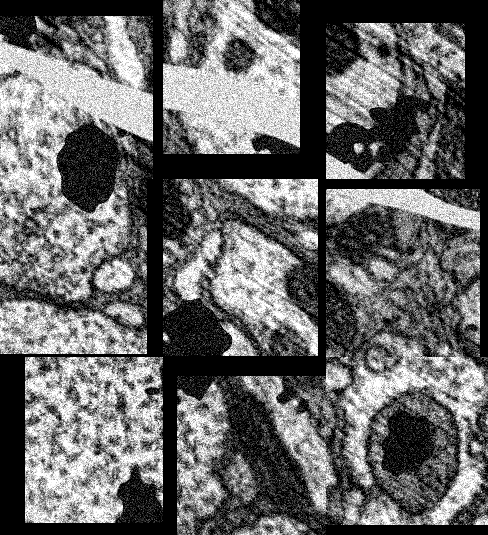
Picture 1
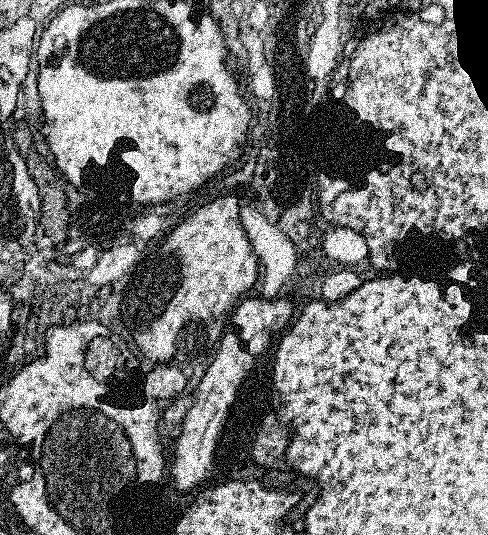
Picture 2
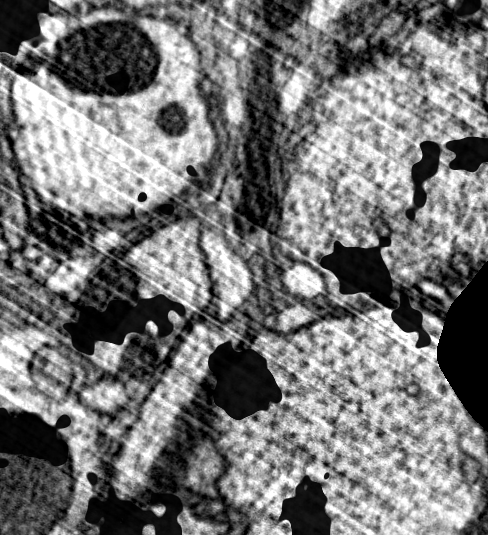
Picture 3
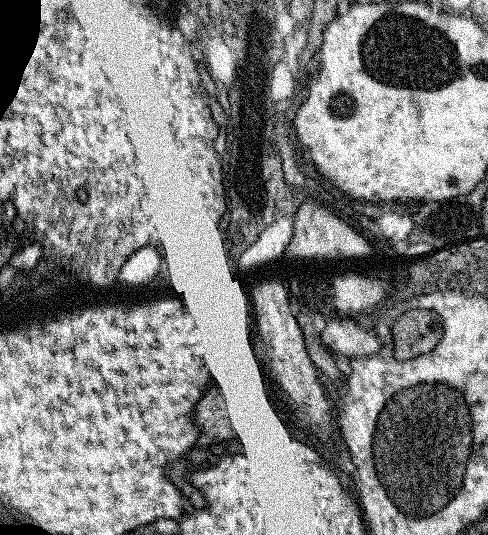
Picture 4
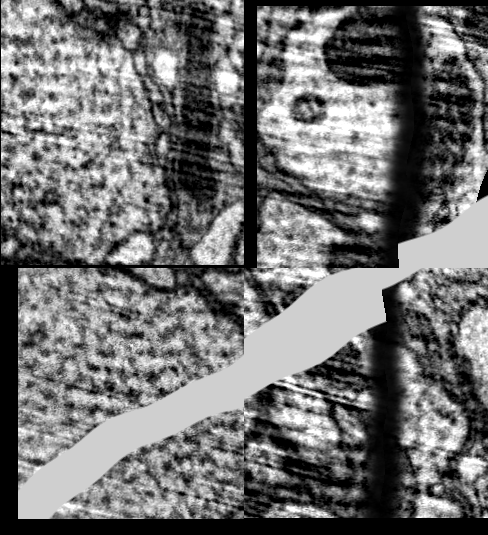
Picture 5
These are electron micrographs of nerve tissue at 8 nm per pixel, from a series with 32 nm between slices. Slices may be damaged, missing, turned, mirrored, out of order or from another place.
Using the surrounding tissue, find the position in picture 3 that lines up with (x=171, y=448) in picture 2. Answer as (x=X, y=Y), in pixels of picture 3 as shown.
(x=107, y=465)

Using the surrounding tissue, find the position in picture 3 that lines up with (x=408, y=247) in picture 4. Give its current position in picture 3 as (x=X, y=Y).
(x=92, y=258)

